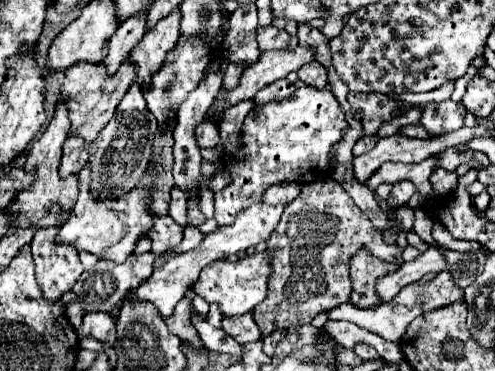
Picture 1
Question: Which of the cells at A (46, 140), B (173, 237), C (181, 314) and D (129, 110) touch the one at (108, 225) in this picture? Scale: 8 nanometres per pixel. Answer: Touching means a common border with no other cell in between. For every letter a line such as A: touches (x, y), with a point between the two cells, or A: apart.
A: touches (75, 200)
B: touches (151, 225)
C: apart
D: touches (109, 197)

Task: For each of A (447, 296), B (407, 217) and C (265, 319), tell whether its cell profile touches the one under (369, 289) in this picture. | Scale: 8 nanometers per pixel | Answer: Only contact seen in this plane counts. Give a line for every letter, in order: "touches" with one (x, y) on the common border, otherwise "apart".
A: touches (361, 307)
B: apart
C: touches (368, 253)

